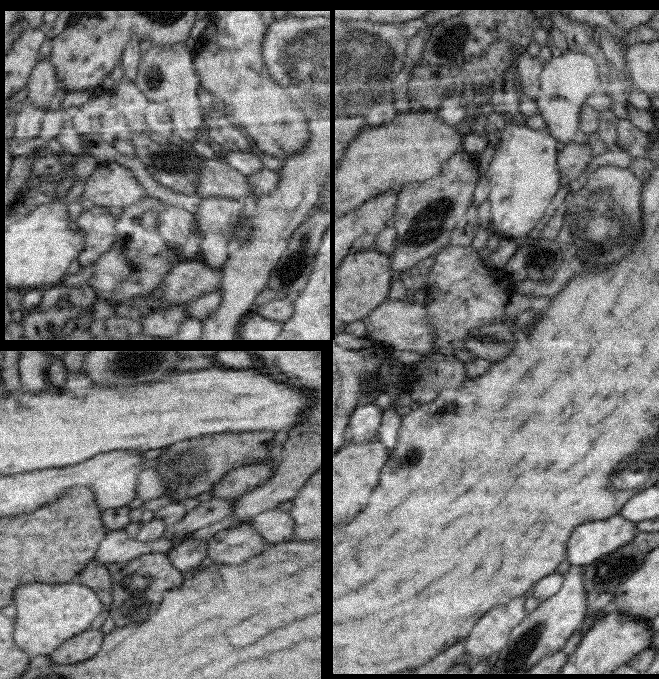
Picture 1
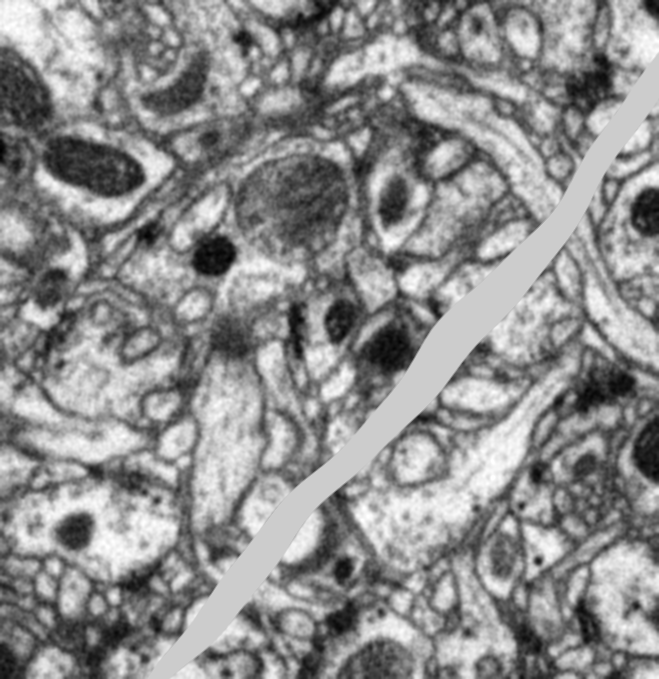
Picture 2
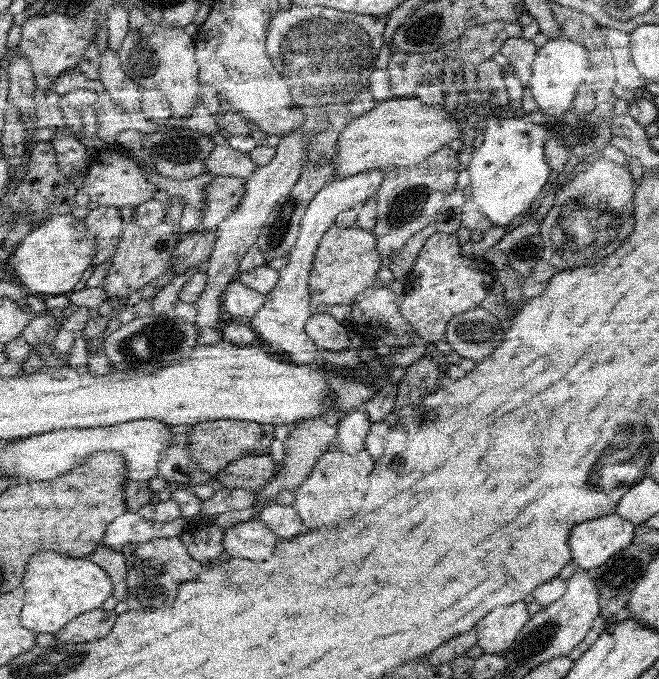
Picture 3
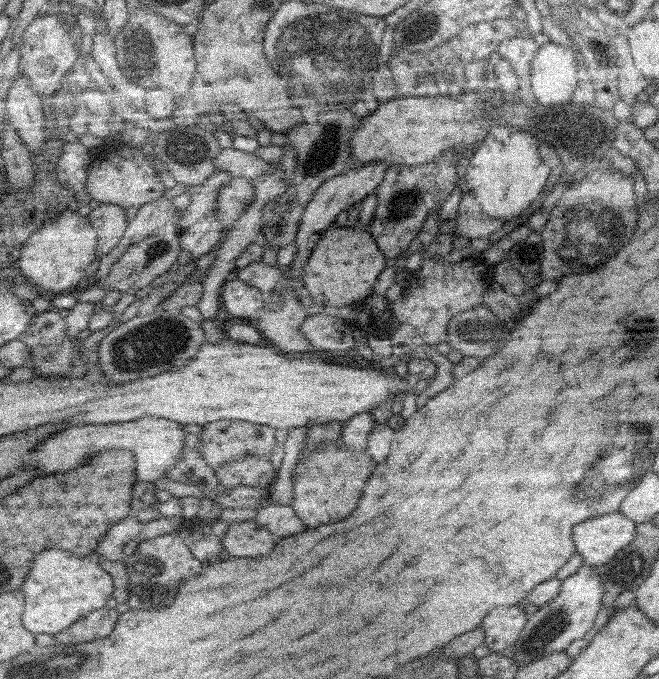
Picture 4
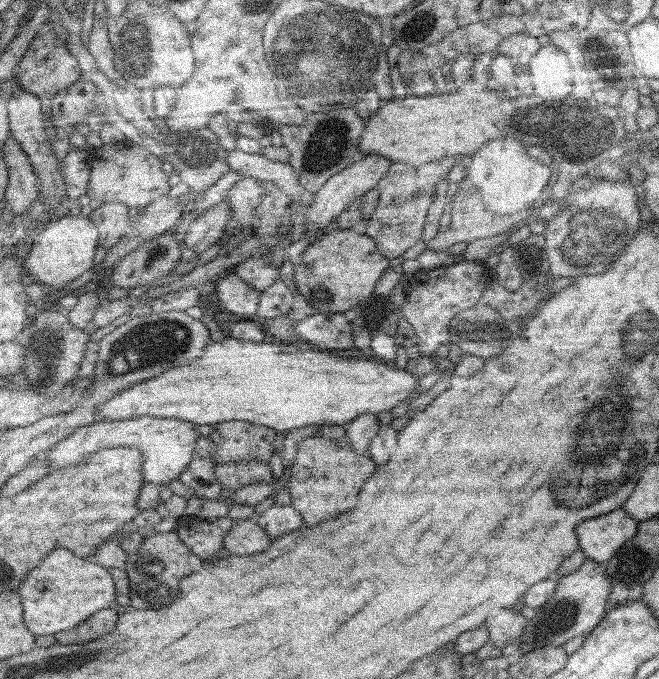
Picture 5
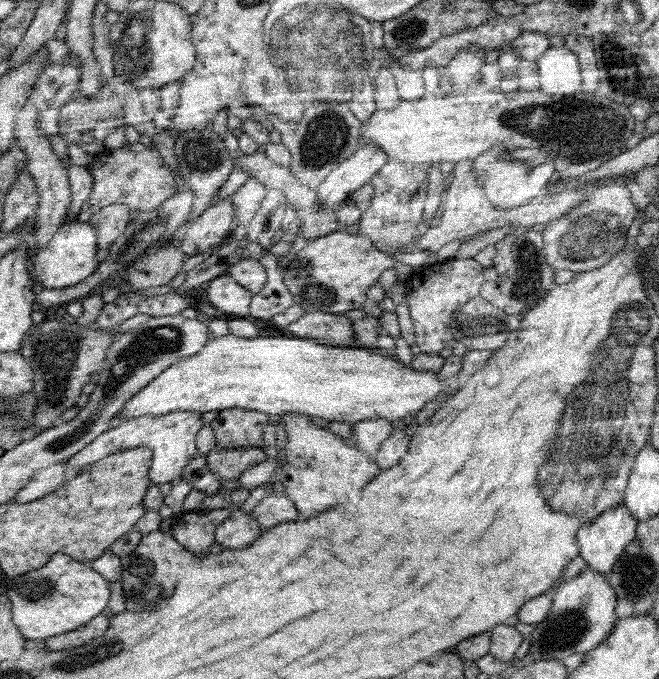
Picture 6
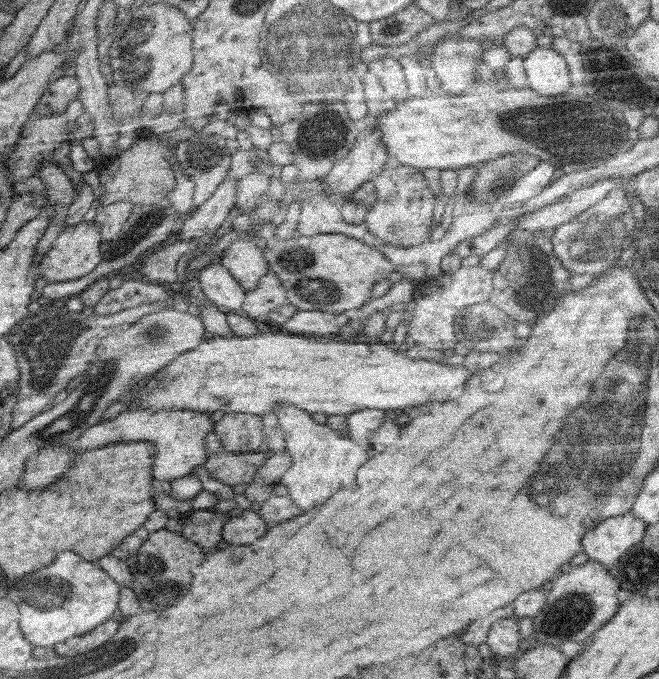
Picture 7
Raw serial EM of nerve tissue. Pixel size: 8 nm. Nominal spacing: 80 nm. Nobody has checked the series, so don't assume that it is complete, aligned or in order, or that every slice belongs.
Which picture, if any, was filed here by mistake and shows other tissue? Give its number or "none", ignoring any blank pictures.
2

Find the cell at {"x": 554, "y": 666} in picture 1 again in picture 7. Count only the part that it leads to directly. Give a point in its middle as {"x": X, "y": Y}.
{"x": 544, "y": 665}

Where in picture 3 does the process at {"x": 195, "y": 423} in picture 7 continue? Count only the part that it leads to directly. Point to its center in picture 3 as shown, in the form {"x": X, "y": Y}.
{"x": 51, "y": 454}

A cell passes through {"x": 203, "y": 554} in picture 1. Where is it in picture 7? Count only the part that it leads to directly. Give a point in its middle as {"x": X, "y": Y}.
{"x": 205, "y": 528}

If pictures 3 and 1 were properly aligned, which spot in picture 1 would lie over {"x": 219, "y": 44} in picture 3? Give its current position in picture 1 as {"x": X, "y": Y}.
{"x": 215, "y": 53}

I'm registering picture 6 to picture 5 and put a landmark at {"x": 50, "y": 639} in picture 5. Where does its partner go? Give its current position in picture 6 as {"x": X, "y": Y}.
{"x": 41, "y": 644}

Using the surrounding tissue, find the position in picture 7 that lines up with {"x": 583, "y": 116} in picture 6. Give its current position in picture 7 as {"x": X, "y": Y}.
{"x": 574, "y": 118}

